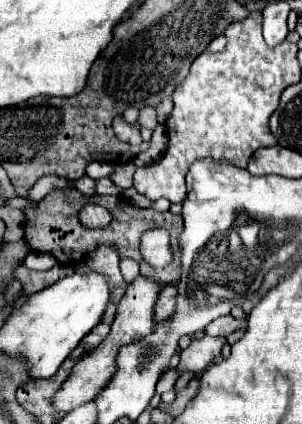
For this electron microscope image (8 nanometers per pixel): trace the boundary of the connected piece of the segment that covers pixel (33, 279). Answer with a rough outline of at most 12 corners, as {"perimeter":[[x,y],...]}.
{"perimeter":[[24,263],[16,265],[16,279],[26,295],[56,283],[58,273],[70,275],[68,265],[50,271],[30,271]]}

